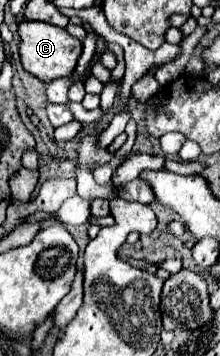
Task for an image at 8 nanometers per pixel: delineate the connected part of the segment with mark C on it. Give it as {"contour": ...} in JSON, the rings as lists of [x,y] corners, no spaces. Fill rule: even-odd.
{"contour":[[[22,21],[18,25],[18,53],[20,53],[20,61],[24,71],[28,71],[30,75],[38,77],[42,83],[50,83],[54,79],[60,77],[70,77],[76,61],[82,53],[82,43],[68,35],[66,29],[48,25],[48,23],[36,23],[36,21]]]}

